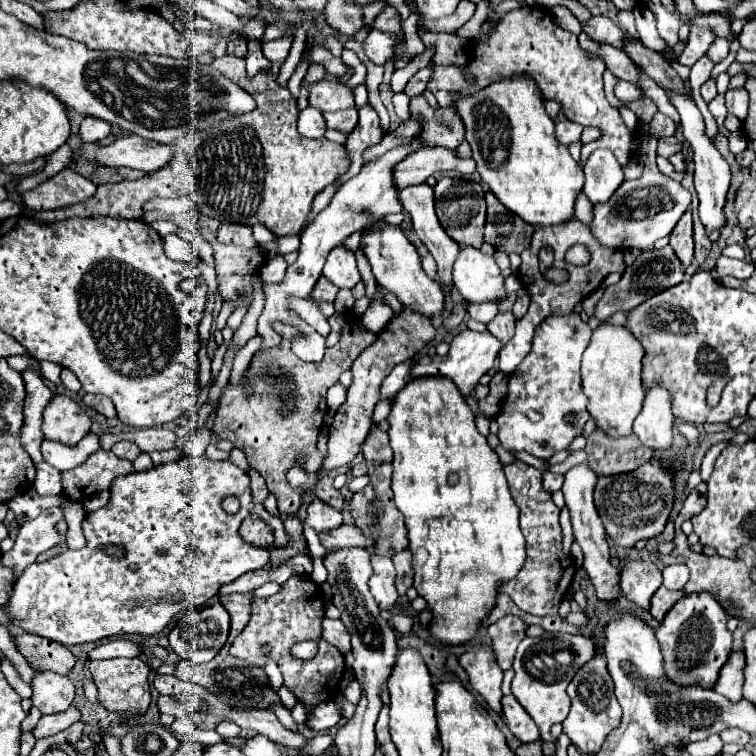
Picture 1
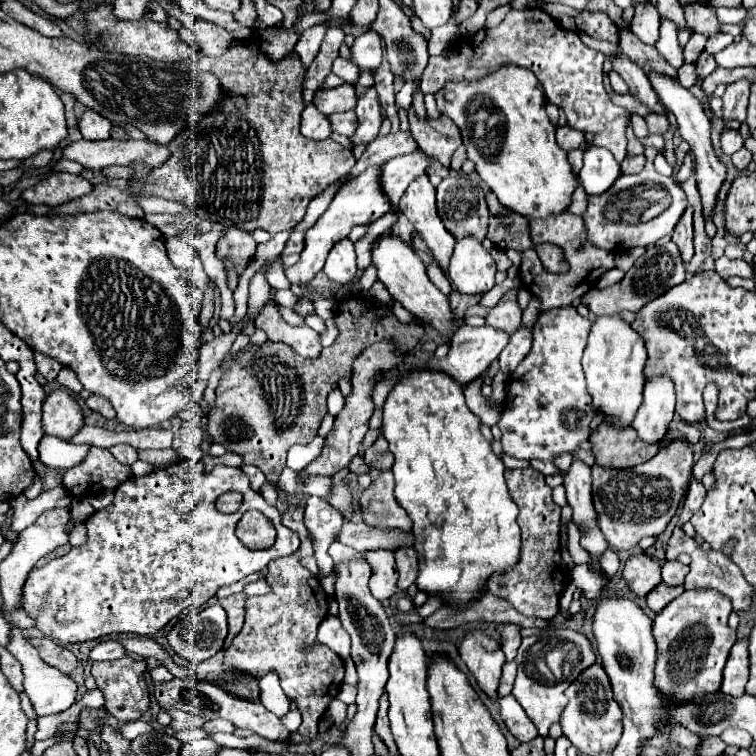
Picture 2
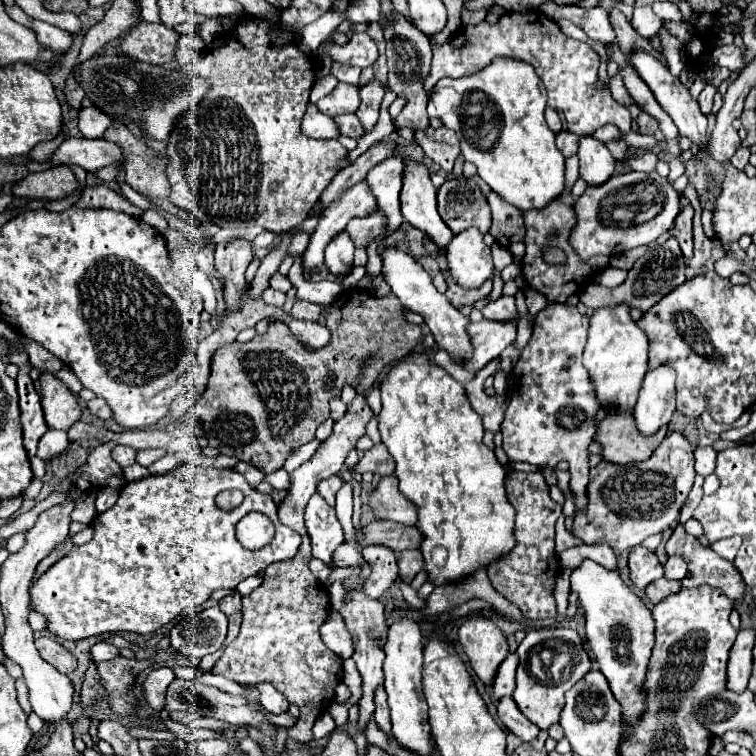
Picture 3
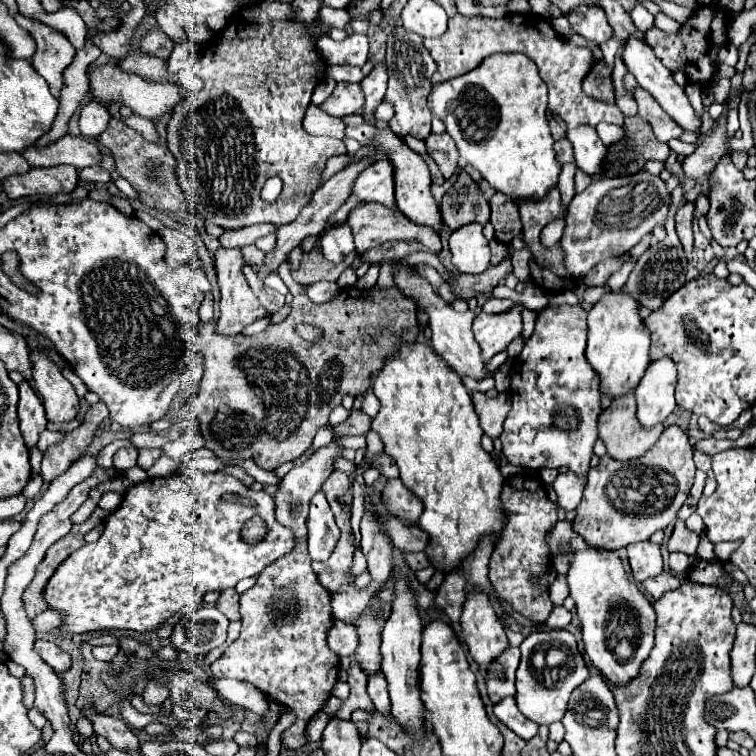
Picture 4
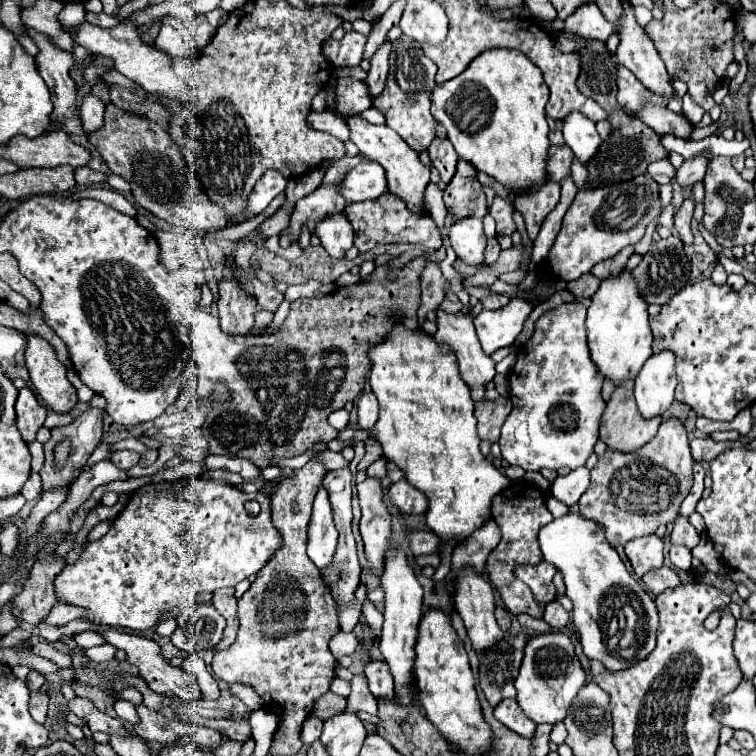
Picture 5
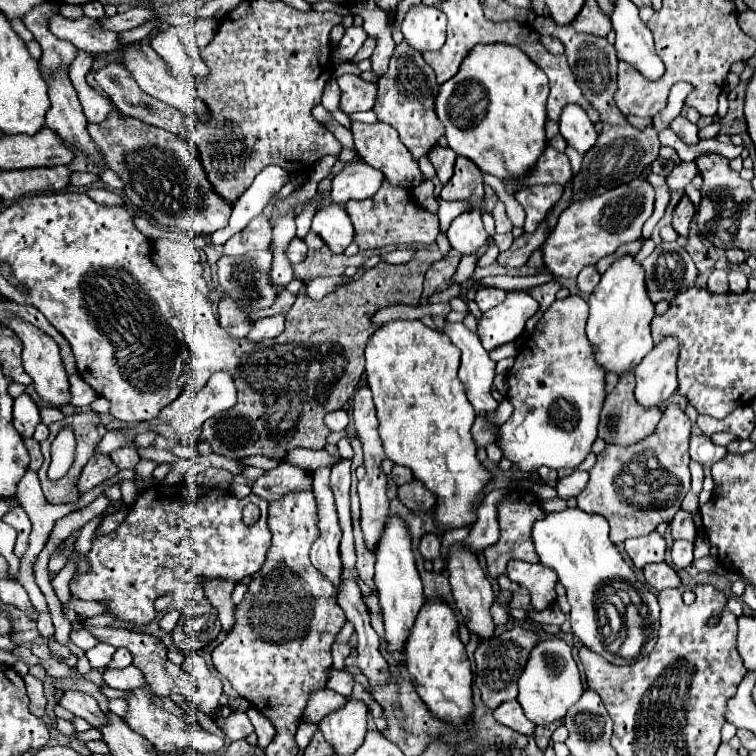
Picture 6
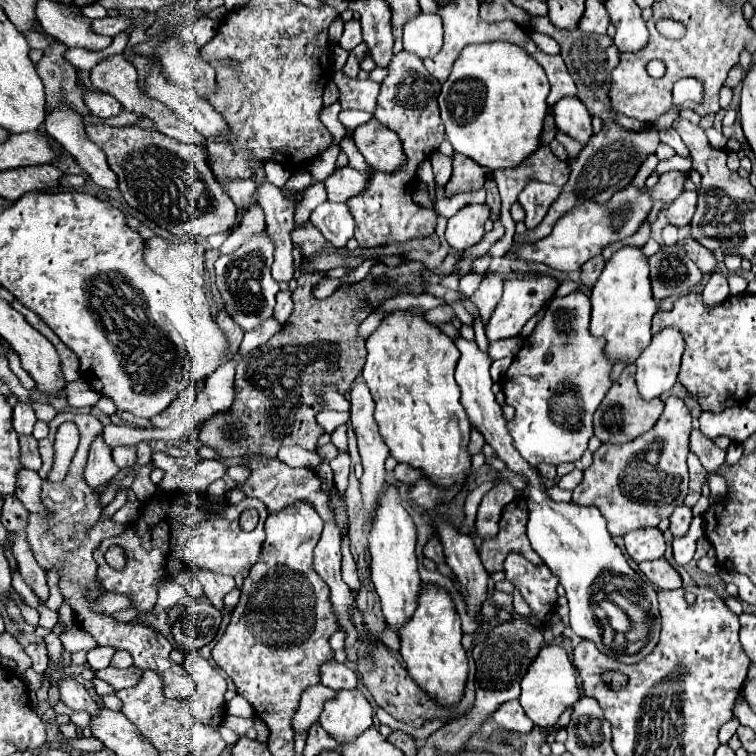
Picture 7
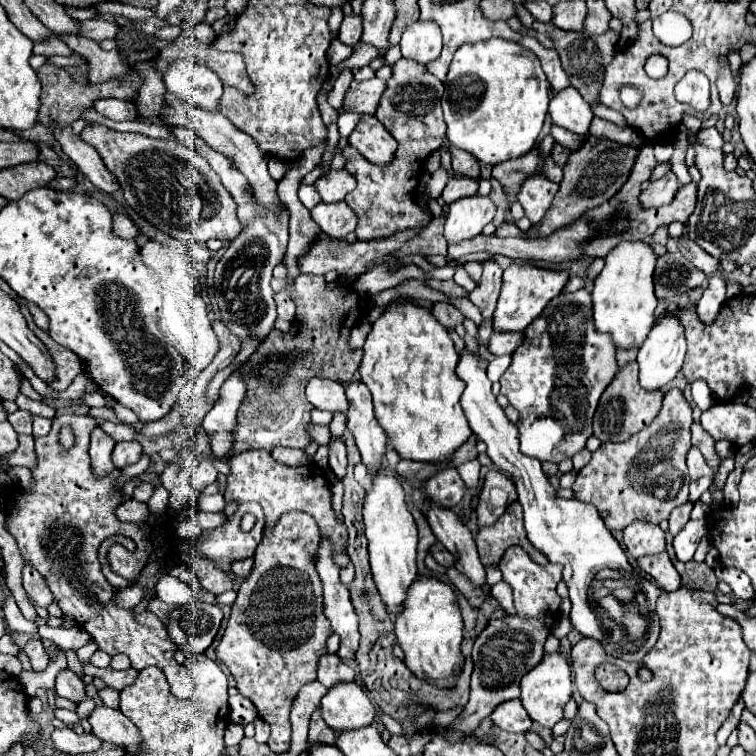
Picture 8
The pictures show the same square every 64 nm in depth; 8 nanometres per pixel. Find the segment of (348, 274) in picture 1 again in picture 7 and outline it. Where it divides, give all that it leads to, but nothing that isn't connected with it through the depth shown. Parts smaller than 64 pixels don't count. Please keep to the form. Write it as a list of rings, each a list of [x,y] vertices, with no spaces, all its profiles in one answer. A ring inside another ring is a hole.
[[[324,202],[312,210],[310,222],[334,248],[344,248],[346,240],[354,236],[354,218],[346,204]]]

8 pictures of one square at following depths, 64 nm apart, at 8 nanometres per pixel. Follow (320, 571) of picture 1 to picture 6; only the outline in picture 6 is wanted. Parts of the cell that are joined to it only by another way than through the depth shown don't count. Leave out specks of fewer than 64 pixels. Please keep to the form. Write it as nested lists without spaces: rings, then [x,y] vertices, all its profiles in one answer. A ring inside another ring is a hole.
[[[330,466],[314,470],[314,496],[318,504],[318,528],[320,536],[312,544],[310,560],[320,574],[324,574],[336,588],[340,588],[340,538],[342,530],[338,524],[334,494],[330,488]]]

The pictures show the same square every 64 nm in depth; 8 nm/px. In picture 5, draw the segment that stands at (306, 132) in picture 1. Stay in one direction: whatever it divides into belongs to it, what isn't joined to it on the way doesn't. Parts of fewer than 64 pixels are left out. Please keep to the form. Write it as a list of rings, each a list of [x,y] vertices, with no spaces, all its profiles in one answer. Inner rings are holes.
[[[310,112],[308,116],[308,124],[316,130],[324,130],[332,136],[336,136],[338,140],[350,140],[350,134],[346,132],[346,122],[344,118],[340,116],[334,116],[330,112],[322,112],[322,114],[316,114],[316,112]]]

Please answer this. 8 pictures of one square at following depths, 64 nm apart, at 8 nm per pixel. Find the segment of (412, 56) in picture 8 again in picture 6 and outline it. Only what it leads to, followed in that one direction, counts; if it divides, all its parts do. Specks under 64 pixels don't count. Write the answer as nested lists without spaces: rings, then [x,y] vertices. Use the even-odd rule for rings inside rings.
[[[424,4],[414,6],[402,22],[404,40],[418,52],[440,50],[446,40],[446,16]]]

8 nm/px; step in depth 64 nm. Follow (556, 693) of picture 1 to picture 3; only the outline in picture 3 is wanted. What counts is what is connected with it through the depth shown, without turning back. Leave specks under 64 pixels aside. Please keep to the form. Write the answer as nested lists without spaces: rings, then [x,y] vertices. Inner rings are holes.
[[[556,626],[528,632],[522,644],[518,646],[518,656],[520,656],[520,666],[516,672],[514,700],[520,712],[532,724],[536,724],[542,730],[548,730],[560,718],[566,690],[570,690],[580,678],[584,678],[584,674],[590,672],[592,662],[582,648],[582,640],[578,632],[570,628],[556,628]],[[544,646],[552,646],[552,662],[548,668],[540,660],[540,652],[544,650]]]

